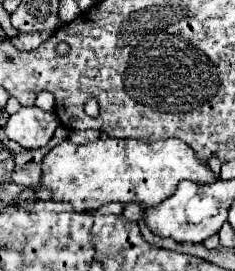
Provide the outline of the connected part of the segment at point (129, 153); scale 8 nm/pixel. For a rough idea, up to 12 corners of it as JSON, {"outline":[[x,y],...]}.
{"outline":[[181,139],[53,147],[41,185],[87,211],[219,177]]}

